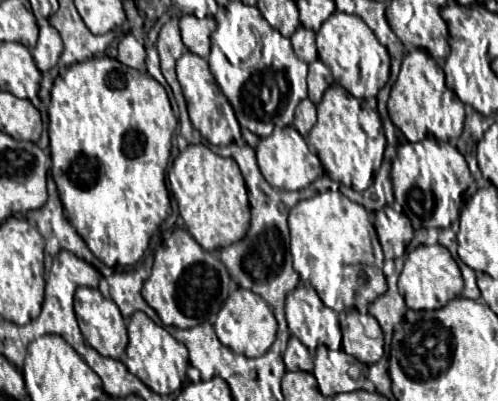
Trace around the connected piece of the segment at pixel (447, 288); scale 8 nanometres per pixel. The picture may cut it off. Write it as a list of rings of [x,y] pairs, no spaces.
[[[439,243],[437,245],[419,245],[405,259],[405,267],[399,275],[399,287],[401,287],[401,293],[403,293],[409,309],[413,309],[413,311],[441,309],[447,301],[461,295],[463,277],[461,277],[461,271],[457,267],[455,259],[447,251],[447,247],[443,247]]]

